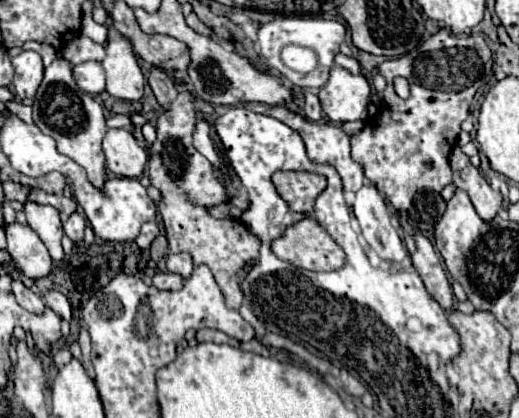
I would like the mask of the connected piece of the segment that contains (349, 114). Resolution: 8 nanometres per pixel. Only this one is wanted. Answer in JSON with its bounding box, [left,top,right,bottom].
[318,66,368,124]

